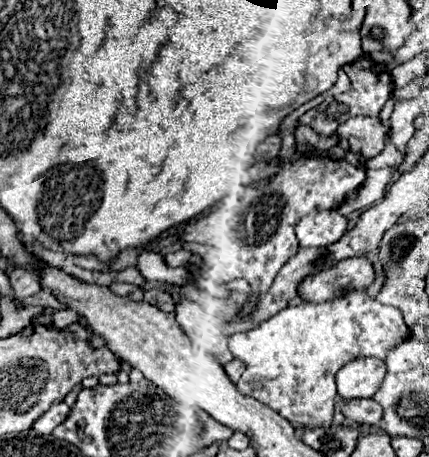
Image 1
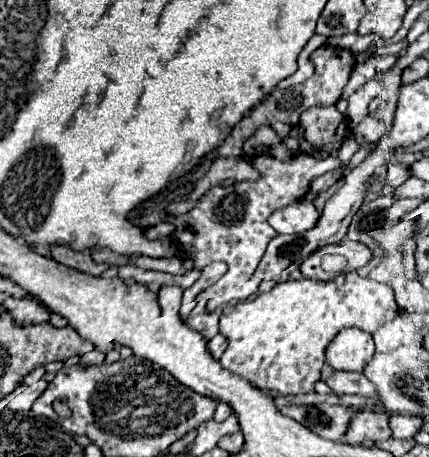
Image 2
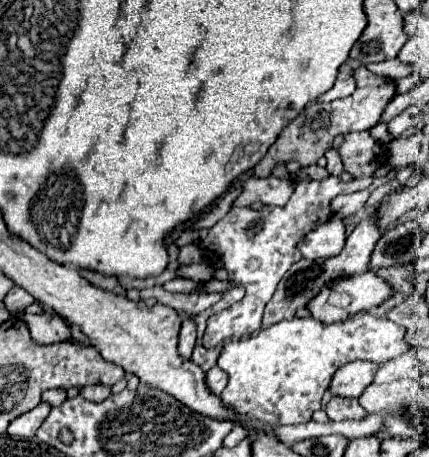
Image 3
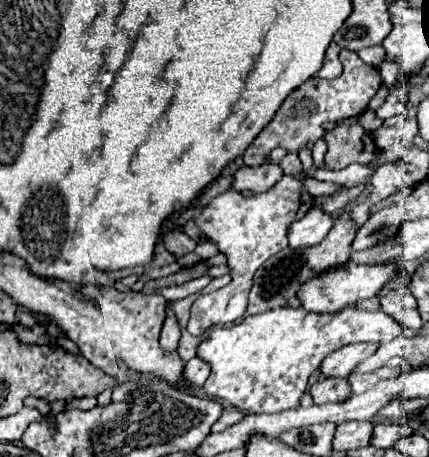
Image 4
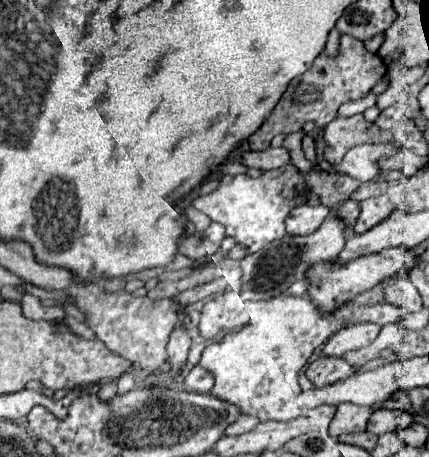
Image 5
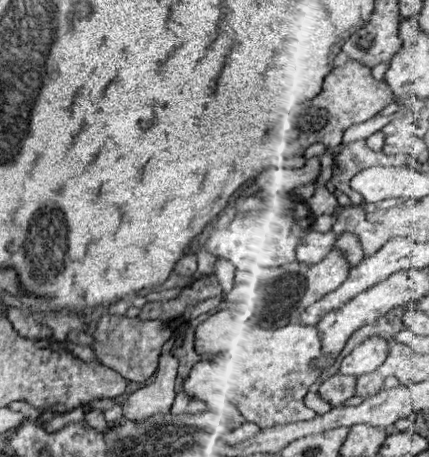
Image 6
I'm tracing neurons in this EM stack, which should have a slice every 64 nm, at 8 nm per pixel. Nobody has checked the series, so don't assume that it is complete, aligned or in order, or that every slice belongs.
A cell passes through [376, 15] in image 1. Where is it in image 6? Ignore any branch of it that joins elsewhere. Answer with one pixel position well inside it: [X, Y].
[376, 43]

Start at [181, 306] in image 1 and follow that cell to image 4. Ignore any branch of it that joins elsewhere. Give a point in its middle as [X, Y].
[171, 332]

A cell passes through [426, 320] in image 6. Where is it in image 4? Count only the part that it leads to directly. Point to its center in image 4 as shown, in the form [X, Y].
[401, 305]

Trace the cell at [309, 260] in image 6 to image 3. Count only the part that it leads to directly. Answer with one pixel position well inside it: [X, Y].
[328, 240]

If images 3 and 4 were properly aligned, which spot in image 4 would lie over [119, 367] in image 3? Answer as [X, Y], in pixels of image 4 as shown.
[106, 372]

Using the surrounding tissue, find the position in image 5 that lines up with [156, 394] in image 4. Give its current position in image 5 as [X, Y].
[165, 396]

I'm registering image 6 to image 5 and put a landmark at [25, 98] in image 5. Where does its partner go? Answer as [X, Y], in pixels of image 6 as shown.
[16, 117]

